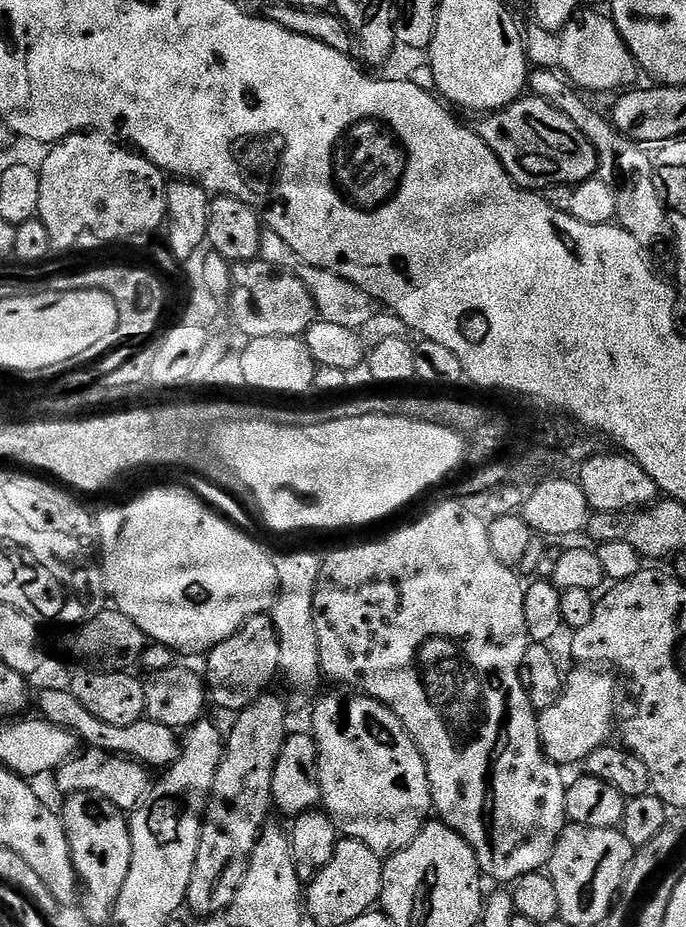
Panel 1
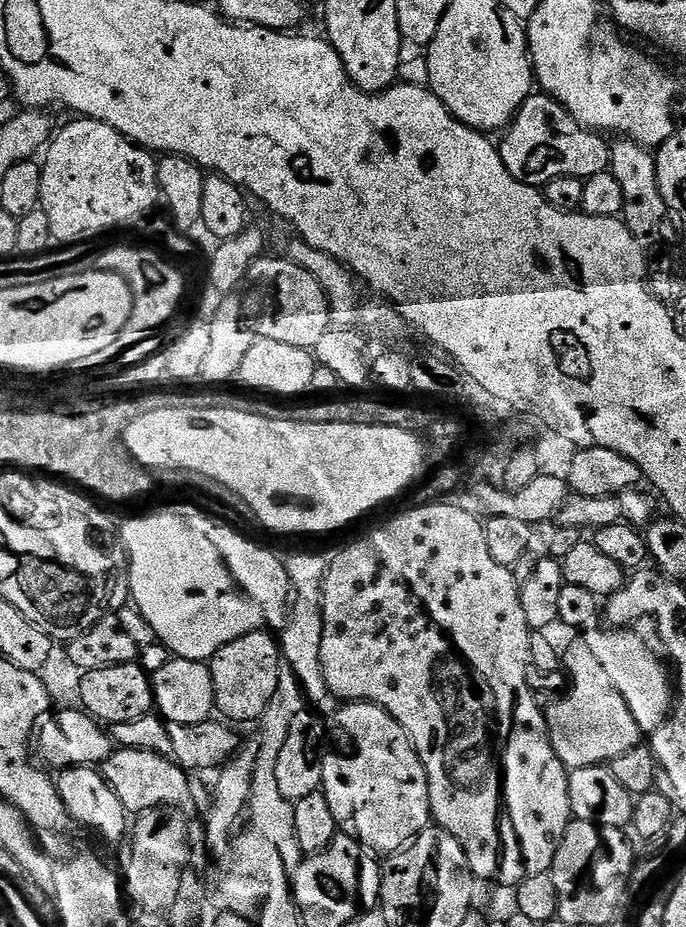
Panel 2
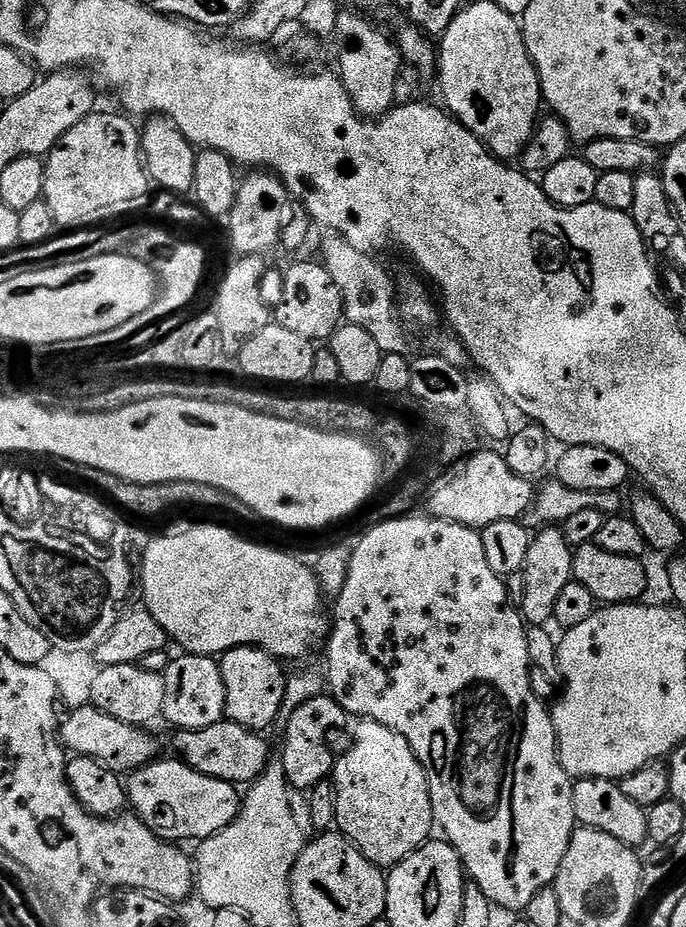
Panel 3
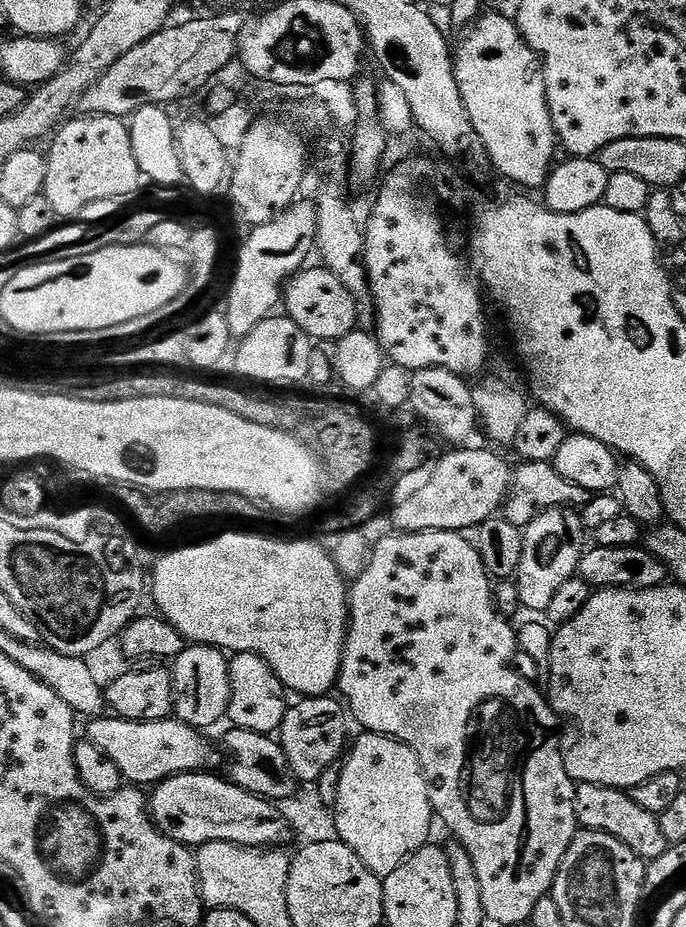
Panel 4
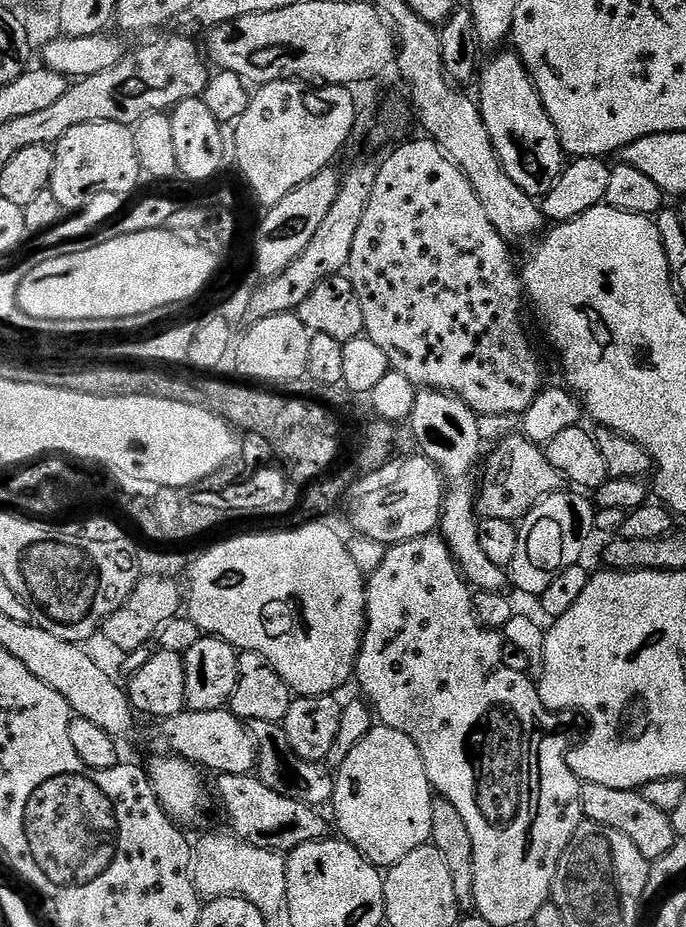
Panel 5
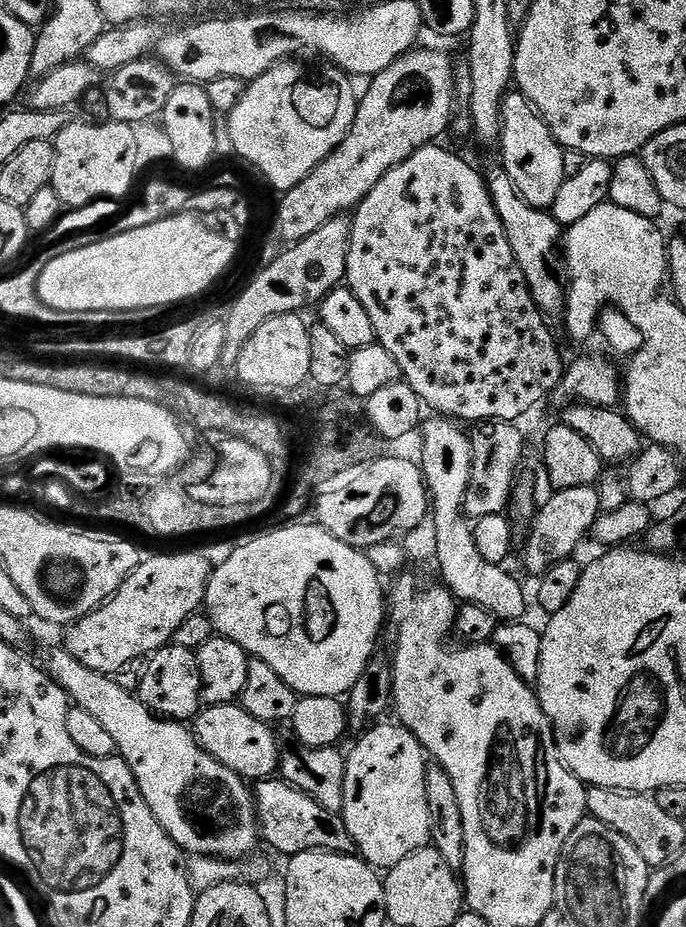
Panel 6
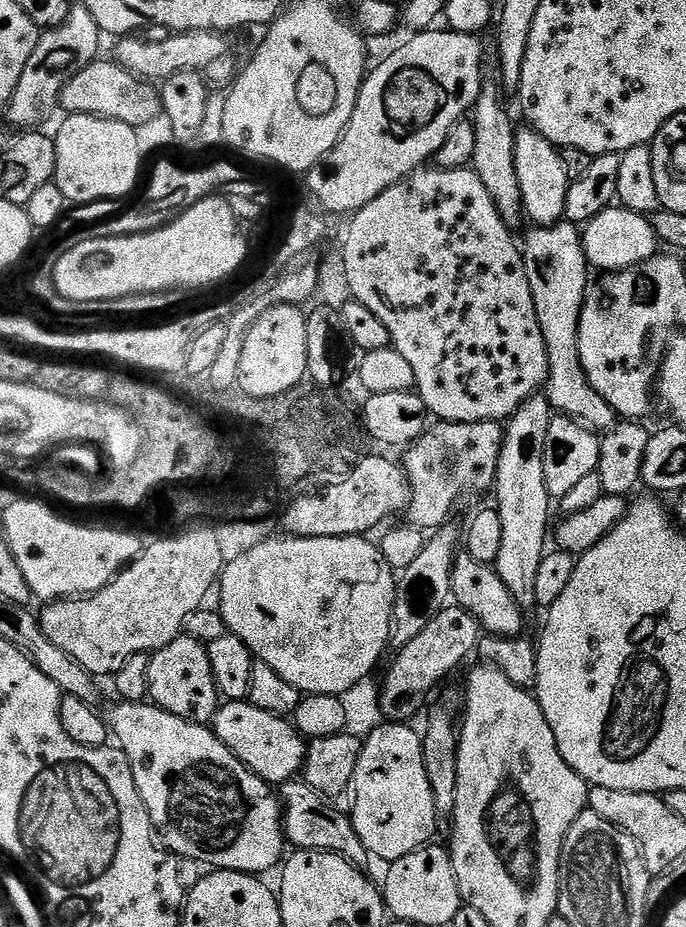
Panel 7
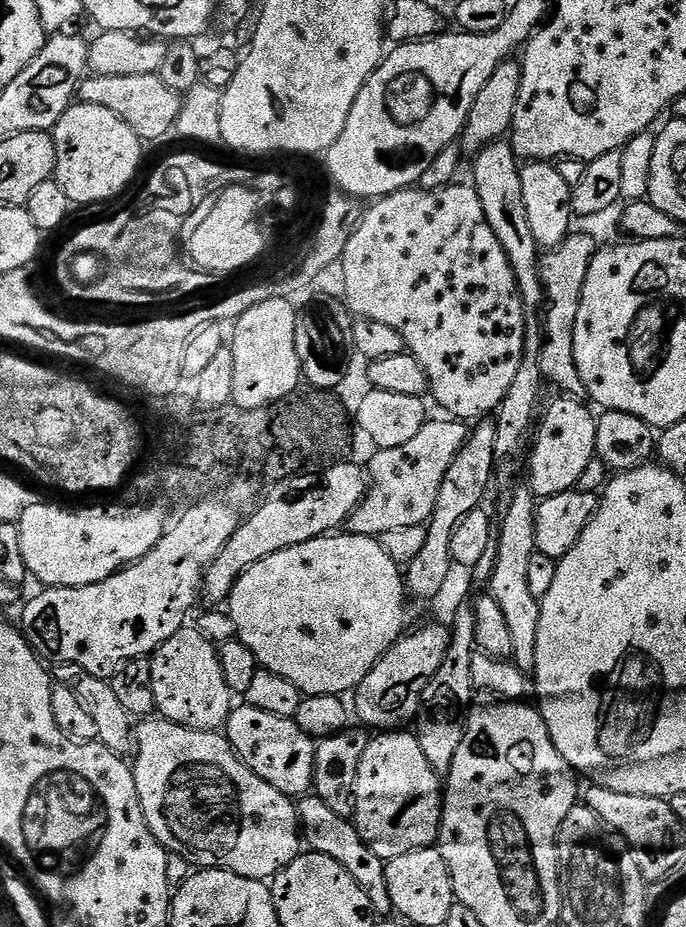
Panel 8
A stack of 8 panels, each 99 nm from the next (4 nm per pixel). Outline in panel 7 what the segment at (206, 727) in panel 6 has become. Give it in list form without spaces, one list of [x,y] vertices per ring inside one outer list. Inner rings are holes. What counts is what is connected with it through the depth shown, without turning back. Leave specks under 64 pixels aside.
[[[229,700],[216,709],[210,727],[217,738],[267,784],[283,786],[301,775],[306,740],[285,717],[258,710],[242,700]]]

